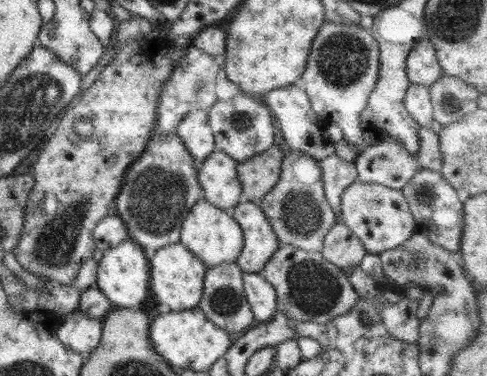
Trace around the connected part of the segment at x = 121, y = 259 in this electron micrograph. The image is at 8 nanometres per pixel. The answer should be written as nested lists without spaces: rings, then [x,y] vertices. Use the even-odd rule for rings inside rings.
[[[129,239],[116,248],[103,251],[102,259],[97,263],[98,287],[114,307],[122,309],[139,308],[148,296],[150,282],[150,266],[144,257],[140,245]]]

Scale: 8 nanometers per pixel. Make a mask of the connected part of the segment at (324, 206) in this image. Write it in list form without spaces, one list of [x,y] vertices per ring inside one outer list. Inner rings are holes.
[[[298,151],[283,157],[279,182],[262,198],[259,206],[280,244],[306,251],[321,251],[326,234],[338,221],[324,193],[318,160]]]

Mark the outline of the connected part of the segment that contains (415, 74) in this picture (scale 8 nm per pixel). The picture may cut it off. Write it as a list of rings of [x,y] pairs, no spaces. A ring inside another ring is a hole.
[[[426,36],[411,47],[405,69],[411,83],[428,87],[444,75],[436,56],[436,49]]]

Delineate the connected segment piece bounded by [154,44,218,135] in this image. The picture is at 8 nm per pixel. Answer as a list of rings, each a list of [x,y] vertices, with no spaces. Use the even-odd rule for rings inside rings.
[[[190,44],[186,49],[185,55],[177,61],[172,69],[169,79],[163,84],[161,95],[159,96],[157,126],[154,134],[175,134],[175,128],[178,126],[178,123],[191,110],[198,109],[208,112],[217,101],[217,76],[218,62],[216,57],[206,54],[198,47]]]

